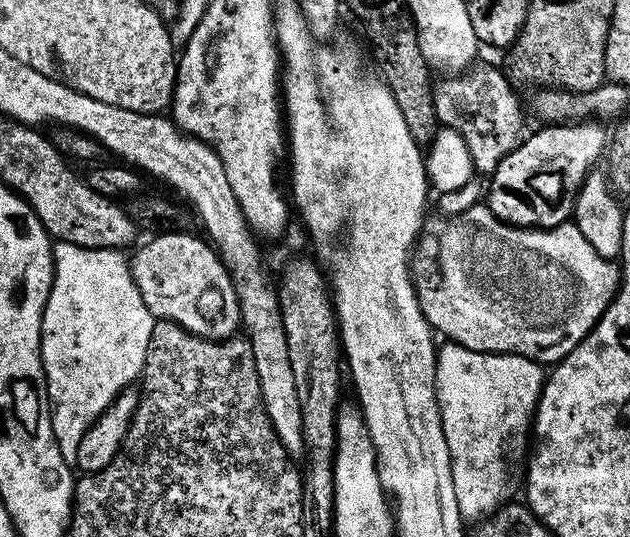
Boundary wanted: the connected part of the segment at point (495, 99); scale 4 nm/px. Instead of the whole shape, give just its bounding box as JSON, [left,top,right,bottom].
[434,60,523,176]

